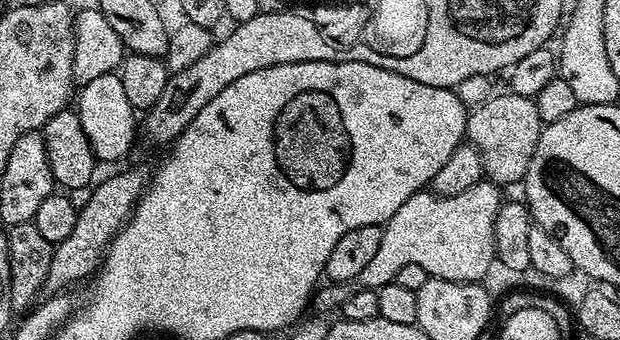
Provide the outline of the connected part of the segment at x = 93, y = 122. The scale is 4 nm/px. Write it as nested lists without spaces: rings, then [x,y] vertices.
[[[119,74],[95,77],[95,81],[84,84],[76,92],[75,110],[79,125],[83,125],[83,133],[87,133],[87,141],[91,141],[93,155],[102,164],[113,163],[132,149],[133,138],[139,135],[139,119],[136,119],[138,116],[131,102],[127,101]]]

